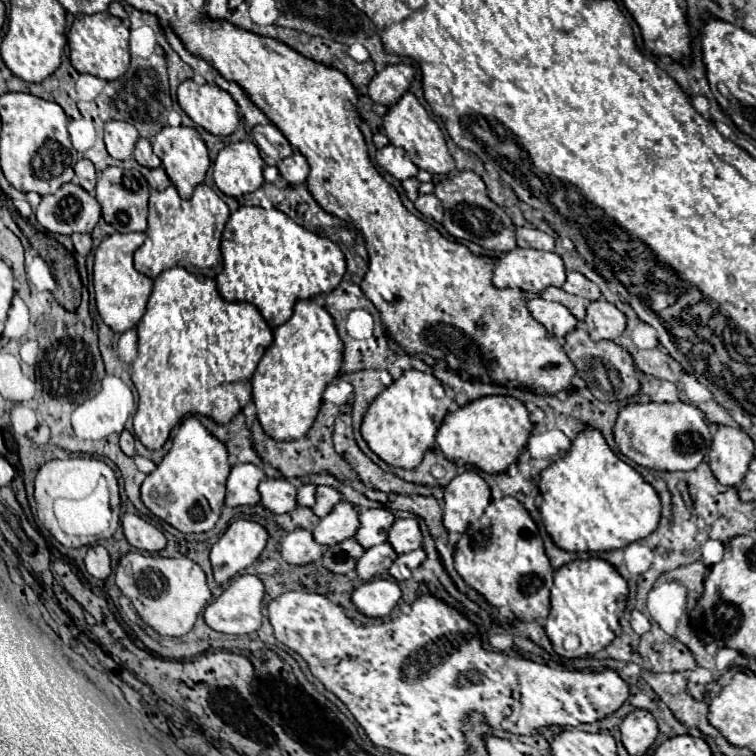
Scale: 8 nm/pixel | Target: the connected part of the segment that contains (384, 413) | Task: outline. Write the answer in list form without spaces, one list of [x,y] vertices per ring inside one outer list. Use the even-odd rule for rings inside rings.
[[[407,370],[399,380],[385,388],[369,406],[361,434],[369,448],[389,466],[417,468],[427,450],[435,446],[435,434],[453,404],[453,390],[441,384],[433,374]]]

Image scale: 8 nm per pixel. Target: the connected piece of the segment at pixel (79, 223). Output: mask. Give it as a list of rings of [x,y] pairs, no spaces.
[[[63,184],[55,194],[43,196],[35,210],[37,222],[51,234],[91,234],[101,218],[97,200],[79,184]]]

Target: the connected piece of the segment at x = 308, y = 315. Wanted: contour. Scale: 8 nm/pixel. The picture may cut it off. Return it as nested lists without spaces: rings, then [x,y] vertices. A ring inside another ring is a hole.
[[[299,300],[293,316],[275,328],[273,334],[275,340],[253,374],[253,402],[259,408],[257,420],[275,440],[299,440],[315,422],[327,384],[341,372],[343,342],[337,336],[333,316],[313,300]]]

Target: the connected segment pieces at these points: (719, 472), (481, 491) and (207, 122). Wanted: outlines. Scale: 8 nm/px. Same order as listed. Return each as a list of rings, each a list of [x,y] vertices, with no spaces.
[[[717,426],[707,460],[713,476],[725,486],[737,486],[755,456],[753,450],[753,440],[741,428]]]
[[[463,472],[445,486],[443,524],[447,532],[463,534],[473,516],[481,516],[491,502],[491,490],[477,472]]]
[[[185,80],[177,90],[177,102],[197,126],[215,136],[229,136],[239,124],[237,102],[219,86],[197,86]]]

